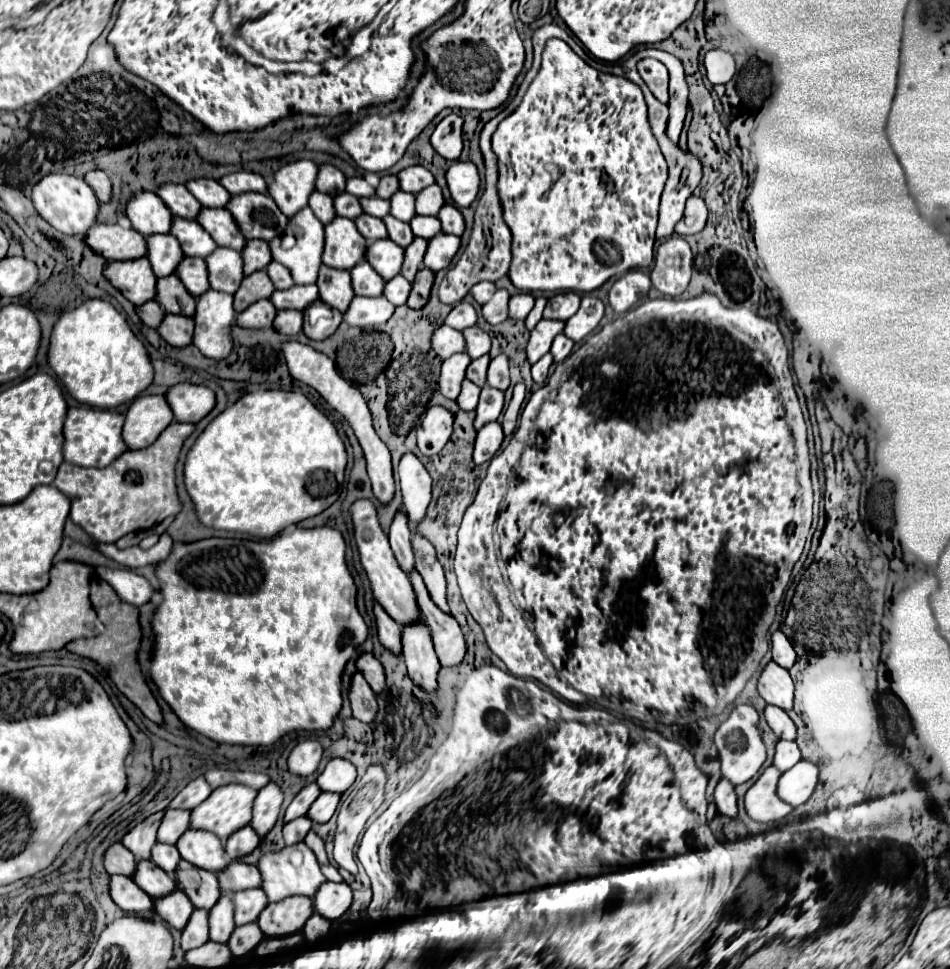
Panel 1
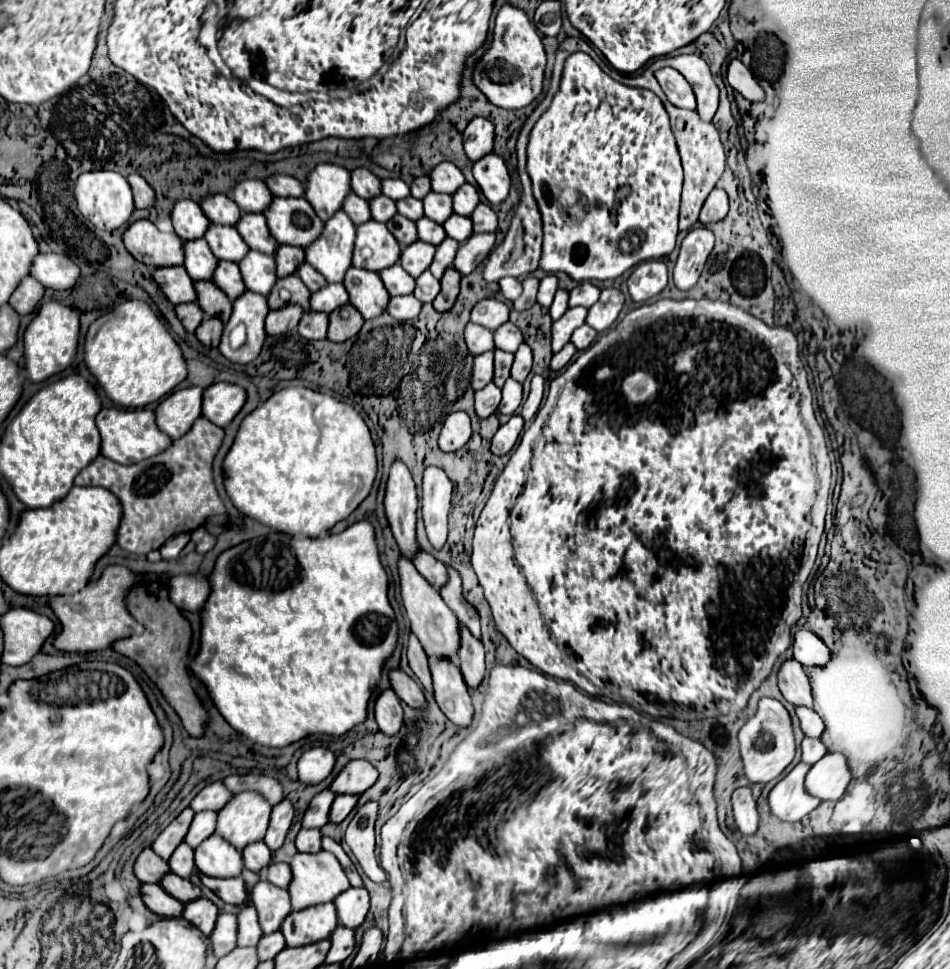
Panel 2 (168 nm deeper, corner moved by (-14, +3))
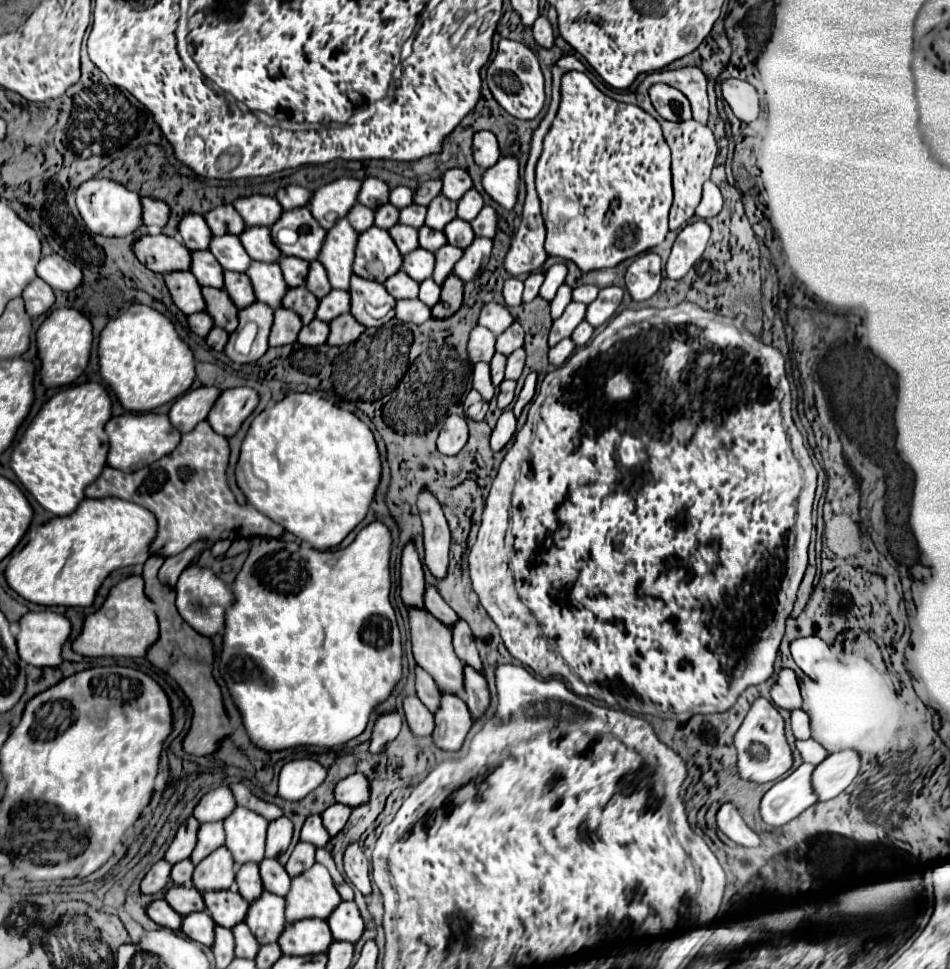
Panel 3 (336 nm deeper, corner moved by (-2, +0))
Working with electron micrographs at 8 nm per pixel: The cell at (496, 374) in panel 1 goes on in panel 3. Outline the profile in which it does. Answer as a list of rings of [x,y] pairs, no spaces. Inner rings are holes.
[[[516,349],[512,355],[508,355],[508,363],[506,363],[506,379],[518,379],[522,369],[524,369],[524,349]]]

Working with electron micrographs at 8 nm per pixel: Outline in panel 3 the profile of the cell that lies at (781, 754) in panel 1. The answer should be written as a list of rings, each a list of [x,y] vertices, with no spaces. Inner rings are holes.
[[[808,739],[808,741],[796,741],[796,749],[800,751],[802,759],[804,759],[806,763],[812,763],[812,765],[818,765],[818,763],[824,761],[824,757],[828,755],[826,749],[824,749],[818,741],[814,741],[814,739]]]

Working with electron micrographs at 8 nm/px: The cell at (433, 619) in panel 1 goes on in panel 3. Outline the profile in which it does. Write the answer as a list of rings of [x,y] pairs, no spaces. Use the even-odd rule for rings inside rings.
[[[464,665],[464,683],[466,683],[466,699],[464,701],[470,709],[470,713],[474,717],[480,717],[490,703],[488,685],[476,669],[470,669],[470,665]]]

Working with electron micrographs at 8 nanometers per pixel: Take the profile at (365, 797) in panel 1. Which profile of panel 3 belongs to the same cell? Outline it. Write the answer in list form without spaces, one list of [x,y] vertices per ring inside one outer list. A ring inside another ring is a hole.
[[[350,843],[344,849],[344,871],[358,891],[362,891],[364,895],[372,891],[368,877],[368,859],[364,857],[362,847],[358,843]]]

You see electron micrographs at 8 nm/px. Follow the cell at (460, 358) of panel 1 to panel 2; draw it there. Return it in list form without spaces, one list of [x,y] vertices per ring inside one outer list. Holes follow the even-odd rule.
[[[486,352],[476,356],[474,372],[472,372],[472,388],[480,390],[490,384],[494,378],[494,352]]]

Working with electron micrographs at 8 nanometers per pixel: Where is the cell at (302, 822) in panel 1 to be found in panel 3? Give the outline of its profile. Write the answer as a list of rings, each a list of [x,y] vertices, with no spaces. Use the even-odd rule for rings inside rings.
[[[300,841],[300,843],[294,847],[294,851],[292,851],[292,855],[290,855],[288,863],[286,863],[288,875],[294,877],[294,875],[298,875],[298,873],[304,873],[304,869],[310,869],[310,867],[314,865],[314,851],[316,851],[316,849],[314,849],[310,843]]]

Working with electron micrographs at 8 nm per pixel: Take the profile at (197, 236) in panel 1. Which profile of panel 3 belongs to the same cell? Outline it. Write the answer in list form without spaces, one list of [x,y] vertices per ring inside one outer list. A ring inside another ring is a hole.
[[[222,235],[222,237],[212,237],[208,251],[216,257],[216,261],[222,265],[226,271],[246,271],[250,265],[250,257],[244,251],[242,243],[238,237]]]

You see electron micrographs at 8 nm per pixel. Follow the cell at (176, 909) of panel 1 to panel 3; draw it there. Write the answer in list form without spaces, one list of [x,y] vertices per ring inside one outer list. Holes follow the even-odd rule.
[[[196,911],[196,913],[186,915],[182,919],[182,931],[190,939],[194,939],[206,947],[212,947],[212,943],[214,943],[214,919],[206,911]]]

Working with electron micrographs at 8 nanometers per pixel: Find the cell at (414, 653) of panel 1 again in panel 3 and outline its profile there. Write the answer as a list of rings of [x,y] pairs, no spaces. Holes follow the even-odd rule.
[[[442,693],[442,701],[434,717],[436,717],[436,729],[432,733],[434,743],[444,751],[460,749],[472,725],[472,715],[466,703],[460,697],[454,697],[452,693]]]

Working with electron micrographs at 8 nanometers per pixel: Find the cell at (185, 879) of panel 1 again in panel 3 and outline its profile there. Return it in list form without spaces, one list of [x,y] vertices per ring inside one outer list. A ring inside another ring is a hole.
[[[210,891],[210,893],[204,893],[204,903],[206,903],[206,909],[208,913],[212,915],[212,919],[222,925],[222,927],[228,927],[232,929],[236,923],[240,923],[244,917],[246,917],[246,911],[248,911],[248,901],[242,899],[240,893],[234,893],[234,891]]]

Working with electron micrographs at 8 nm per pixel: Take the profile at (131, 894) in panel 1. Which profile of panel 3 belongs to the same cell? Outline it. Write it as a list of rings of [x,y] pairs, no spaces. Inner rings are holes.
[[[154,899],[148,907],[146,907],[148,917],[158,923],[160,927],[168,927],[168,929],[180,929],[182,925],[182,915],[178,915],[164,899]]]

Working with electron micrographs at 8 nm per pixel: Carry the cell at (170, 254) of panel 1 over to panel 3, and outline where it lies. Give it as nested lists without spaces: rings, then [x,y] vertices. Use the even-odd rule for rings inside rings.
[[[198,251],[192,253],[192,263],[190,271],[194,273],[198,285],[208,285],[208,287],[222,287],[222,267],[218,261],[208,253],[208,251]]]

